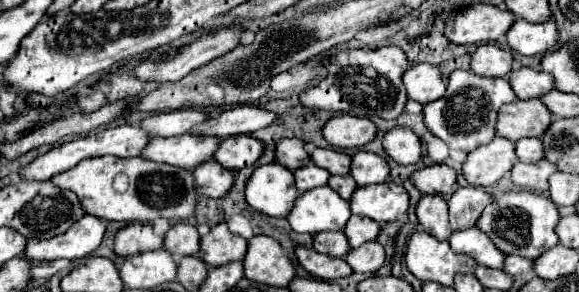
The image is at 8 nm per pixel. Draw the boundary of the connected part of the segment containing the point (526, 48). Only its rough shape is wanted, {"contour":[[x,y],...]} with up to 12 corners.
{"contour":[[521,18],[505,34],[521,56],[545,54],[557,44],[553,20],[529,24]]}

